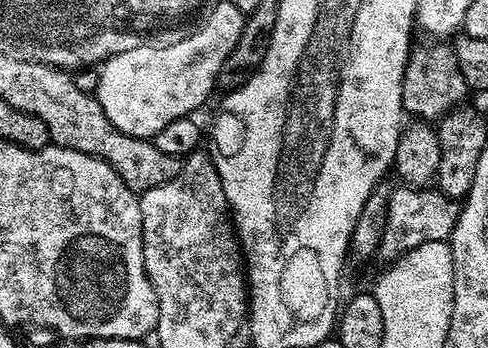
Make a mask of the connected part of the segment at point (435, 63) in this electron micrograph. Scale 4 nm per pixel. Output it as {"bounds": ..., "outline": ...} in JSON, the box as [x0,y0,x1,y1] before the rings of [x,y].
{"bounds":[401,43,467,123],"outline":[[[431,43],[427,49],[414,48],[405,64],[401,80],[401,108],[413,119],[425,123],[437,123],[462,104],[467,96],[463,71],[459,71],[459,59],[449,43]]]}

